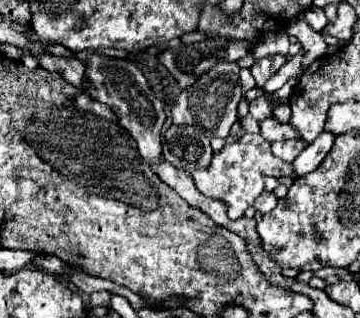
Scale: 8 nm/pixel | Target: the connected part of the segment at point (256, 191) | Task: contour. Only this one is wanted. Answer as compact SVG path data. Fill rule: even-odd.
M244 134L242 140L238 140L234 146L224 146L222 152L214 154L212 166L208 170L196 170L190 176L204 196L218 198L228 204L230 218L240 218L264 190L264 176L294 176L294 170L292 164L272 154L270 142L266 138L260 134Z

